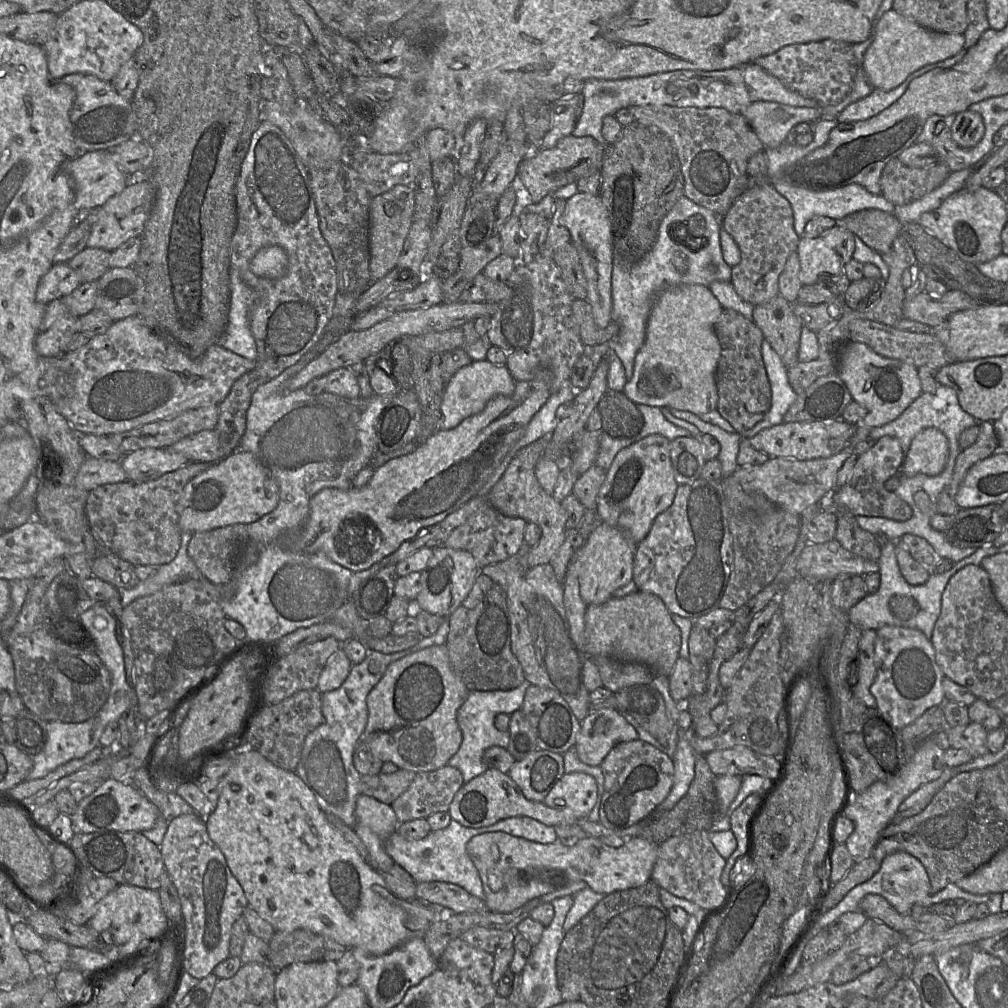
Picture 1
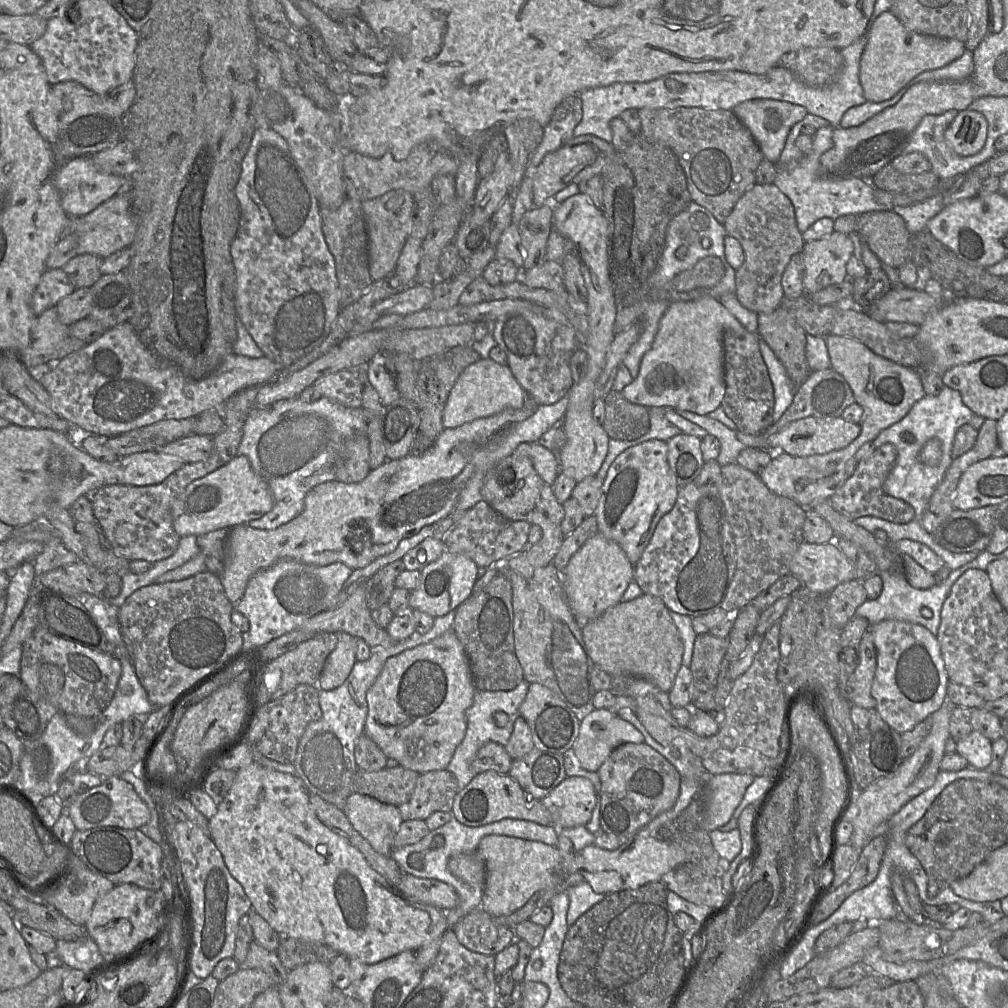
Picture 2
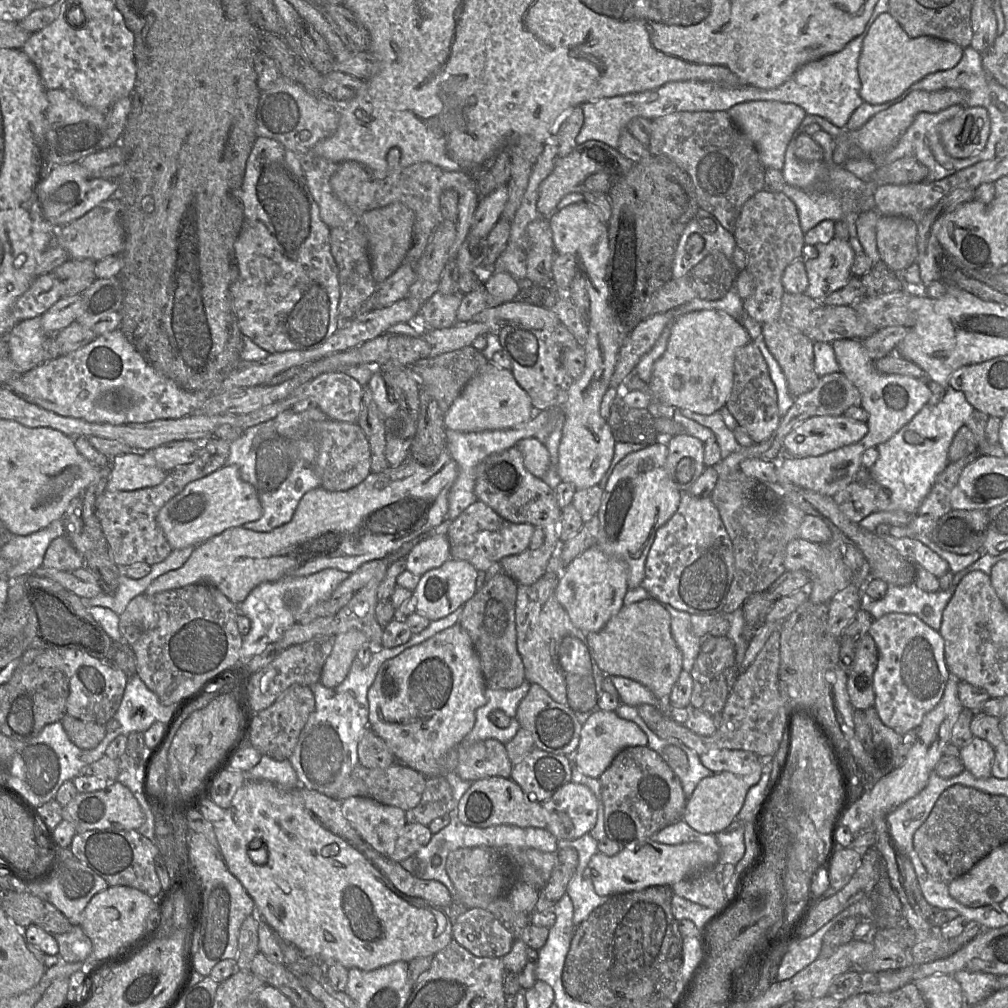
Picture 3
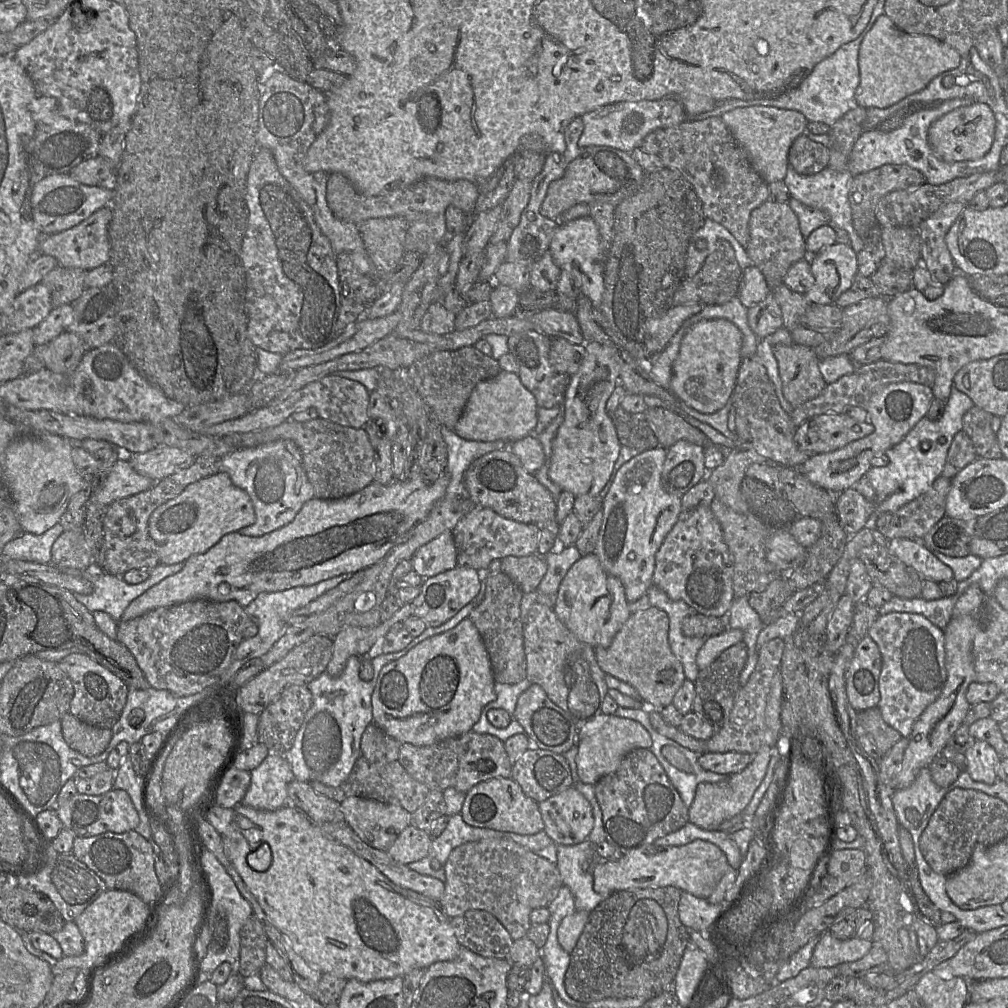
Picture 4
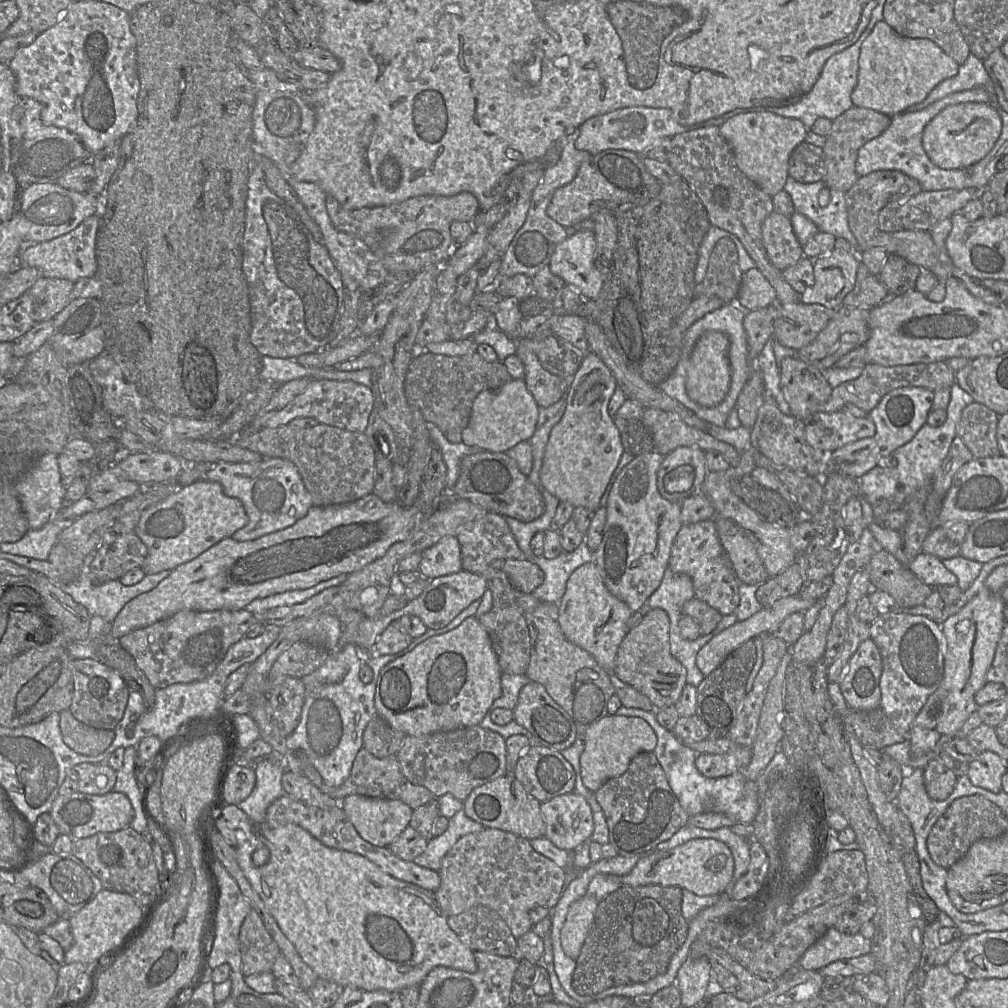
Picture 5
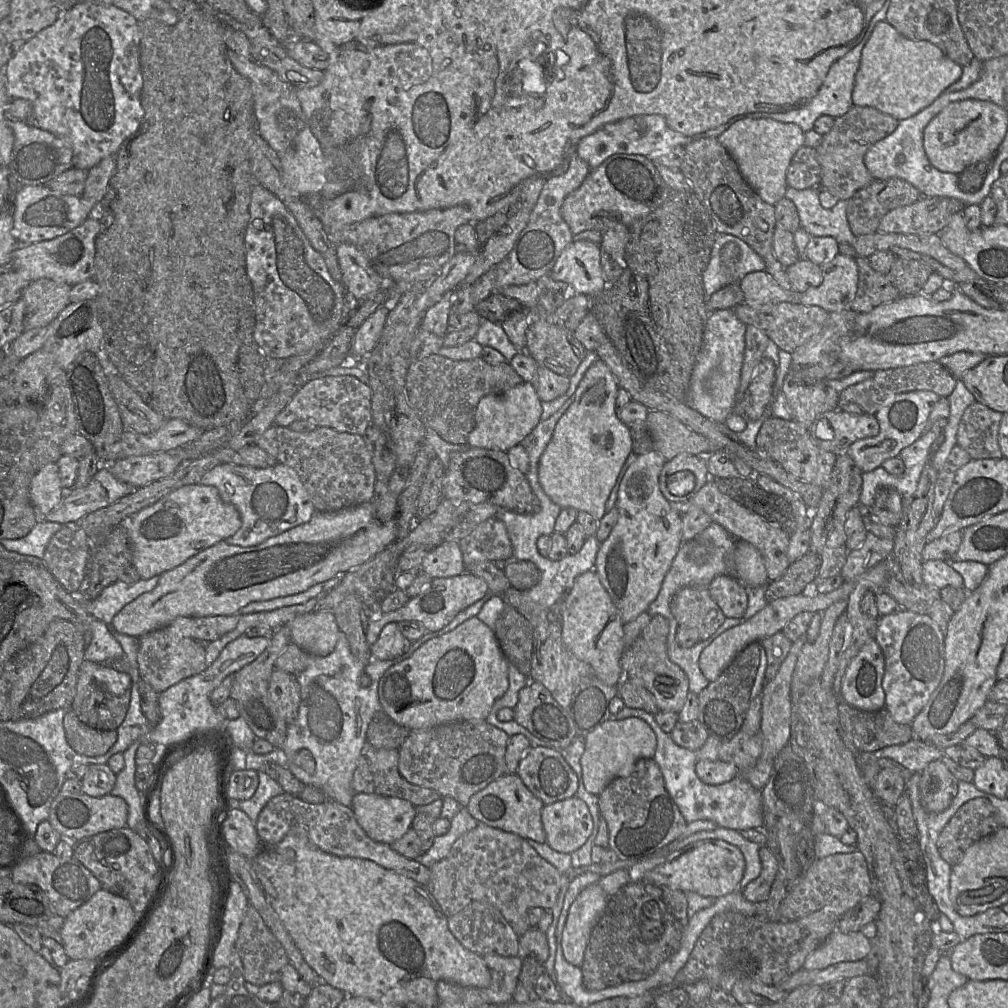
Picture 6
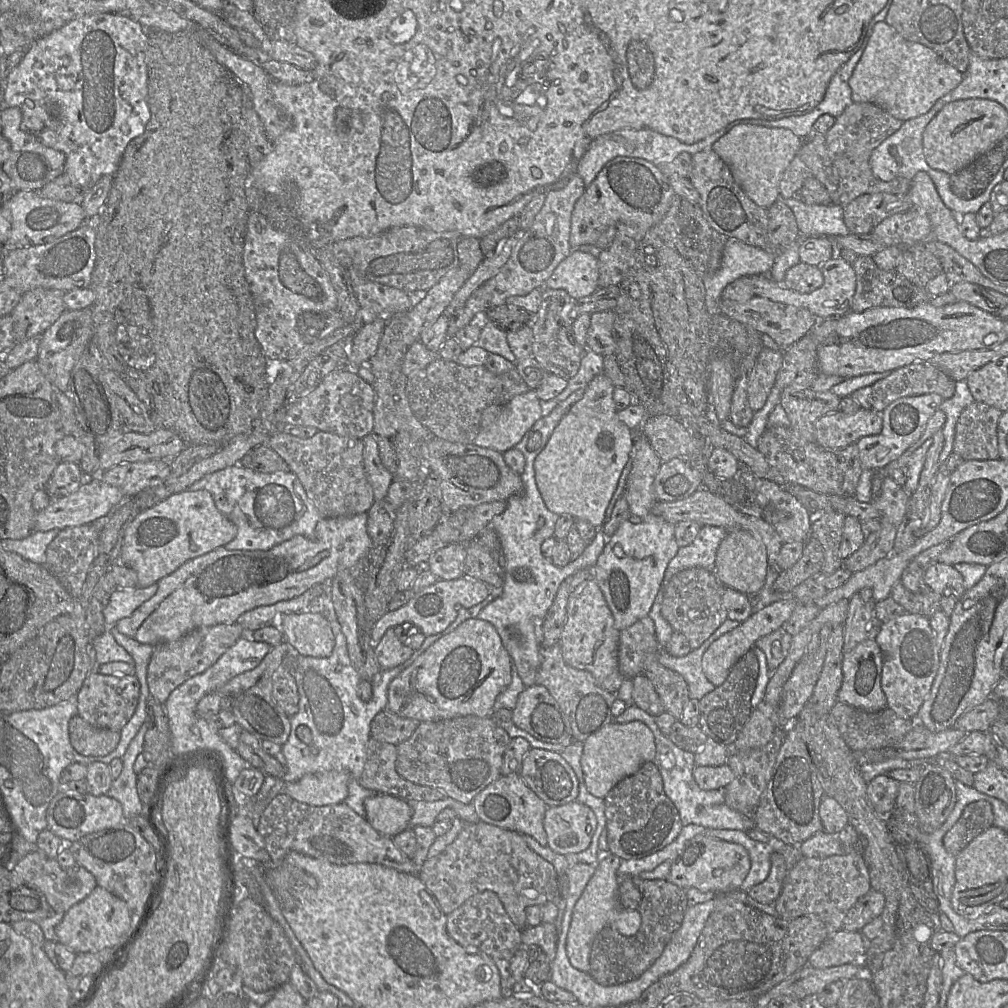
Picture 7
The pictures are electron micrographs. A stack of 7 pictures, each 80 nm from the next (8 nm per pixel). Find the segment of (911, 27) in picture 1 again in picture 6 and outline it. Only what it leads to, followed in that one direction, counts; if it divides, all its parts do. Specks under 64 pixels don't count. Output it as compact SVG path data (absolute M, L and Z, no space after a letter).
M879 21L862 50L852 101L854 105L876 108L901 121L931 105L961 75L962 67L934 44L908 39L886 21Z

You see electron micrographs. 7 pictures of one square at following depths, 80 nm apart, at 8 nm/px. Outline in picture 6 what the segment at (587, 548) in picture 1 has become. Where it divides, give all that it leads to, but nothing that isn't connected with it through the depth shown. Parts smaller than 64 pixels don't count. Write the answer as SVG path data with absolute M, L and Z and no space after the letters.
M594 569L579 575L563 598L561 626L562 639L568 650L590 664L602 682L618 686L624 678L621 667L621 657L625 650L624 623Z

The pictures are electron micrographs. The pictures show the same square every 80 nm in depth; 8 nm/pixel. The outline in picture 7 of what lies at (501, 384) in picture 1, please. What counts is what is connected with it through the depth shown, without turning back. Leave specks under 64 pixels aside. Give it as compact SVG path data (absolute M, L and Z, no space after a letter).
M534 390L513 397L508 403L490 405L482 413L474 445L504 454L541 418L541 406Z

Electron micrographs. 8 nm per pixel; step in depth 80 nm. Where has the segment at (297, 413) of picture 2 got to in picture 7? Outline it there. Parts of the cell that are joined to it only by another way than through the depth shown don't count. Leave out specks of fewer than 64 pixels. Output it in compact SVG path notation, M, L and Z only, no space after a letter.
M237 464L205 475L187 490L210 492L217 509L236 525L237 535L224 546L227 550L267 551L298 535L314 539L316 525L322 518L314 504L308 499L298 477L292 471L261 473Z

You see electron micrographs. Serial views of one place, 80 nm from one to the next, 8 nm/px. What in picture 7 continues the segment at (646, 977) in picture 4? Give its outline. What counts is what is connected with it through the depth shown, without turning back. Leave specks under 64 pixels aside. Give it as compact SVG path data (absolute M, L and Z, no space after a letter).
M639 876L620 878L618 900L623 908L639 912L641 925L632 936L624 936L611 927L604 927L595 937L588 974L602 986L619 985L640 977L661 956L673 934L680 928L689 907L685 889L668 880L643 880Z

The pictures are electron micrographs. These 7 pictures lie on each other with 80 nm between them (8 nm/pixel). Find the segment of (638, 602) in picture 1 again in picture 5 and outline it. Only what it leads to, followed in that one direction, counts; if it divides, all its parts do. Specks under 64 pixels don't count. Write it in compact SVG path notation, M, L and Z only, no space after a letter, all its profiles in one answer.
M661 608L650 610L623 638L613 670L613 675L647 696L654 709L675 705L687 684L685 667L670 651L669 629L667 613Z

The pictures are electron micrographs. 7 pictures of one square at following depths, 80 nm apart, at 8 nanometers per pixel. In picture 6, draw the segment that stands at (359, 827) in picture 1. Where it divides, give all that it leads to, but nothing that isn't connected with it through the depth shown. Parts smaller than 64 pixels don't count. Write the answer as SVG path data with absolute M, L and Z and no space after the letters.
M355 793L351 808L372 840L389 845L411 828L417 813L405 799L367 793Z

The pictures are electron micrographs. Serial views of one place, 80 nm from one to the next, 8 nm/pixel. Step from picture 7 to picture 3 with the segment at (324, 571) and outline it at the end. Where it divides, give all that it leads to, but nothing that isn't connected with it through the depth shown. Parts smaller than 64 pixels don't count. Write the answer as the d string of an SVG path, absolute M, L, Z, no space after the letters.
M444 449L430 466L421 465L409 457L399 467L370 473L360 484L346 491L330 492L322 487L314 488L303 495L288 523L269 532L256 532L241 526L229 528L197 545L181 568L156 578L145 594L154 595L203 582L214 585L239 606L255 587L264 582L275 582L284 577L309 576L329 568L351 574L363 564L385 558L403 544L439 526L446 519L448 494L457 476L458 465Z

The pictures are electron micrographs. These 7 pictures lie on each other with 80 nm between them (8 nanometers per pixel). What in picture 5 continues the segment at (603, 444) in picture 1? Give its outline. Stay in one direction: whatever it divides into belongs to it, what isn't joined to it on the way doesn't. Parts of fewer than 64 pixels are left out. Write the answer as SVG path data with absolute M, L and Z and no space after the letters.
M614 415L614 423L619 429L624 453L609 482L613 484L622 469L636 456L654 451L654 439L651 429L638 418L623 418Z

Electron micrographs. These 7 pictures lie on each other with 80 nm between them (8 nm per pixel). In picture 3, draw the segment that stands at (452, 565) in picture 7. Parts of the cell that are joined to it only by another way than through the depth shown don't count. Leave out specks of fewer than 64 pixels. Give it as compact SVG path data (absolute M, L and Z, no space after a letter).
M436 535L427 537L411 549L405 558L405 567L407 571L422 576L449 559L451 552L447 535Z

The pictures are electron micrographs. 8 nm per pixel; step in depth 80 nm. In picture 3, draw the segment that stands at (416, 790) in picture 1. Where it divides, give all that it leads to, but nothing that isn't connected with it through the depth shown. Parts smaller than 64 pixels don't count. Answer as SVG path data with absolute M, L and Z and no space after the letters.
M445 776L427 777L420 802L405 813L406 823L429 826L438 817L454 814L457 804Z

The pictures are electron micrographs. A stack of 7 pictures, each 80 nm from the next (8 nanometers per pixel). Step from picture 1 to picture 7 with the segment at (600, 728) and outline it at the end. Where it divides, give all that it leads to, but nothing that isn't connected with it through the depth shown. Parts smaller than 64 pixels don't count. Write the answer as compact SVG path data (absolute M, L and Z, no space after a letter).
M611 722L583 742L581 767L586 788L592 795L604 799L618 782L636 773L644 763L654 761L655 755L655 737L645 723Z

